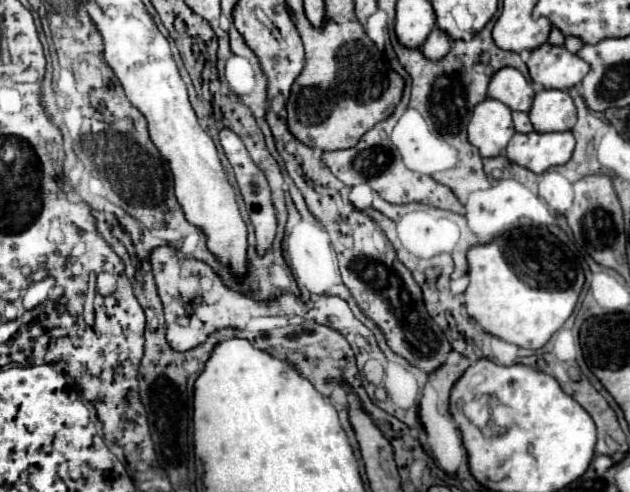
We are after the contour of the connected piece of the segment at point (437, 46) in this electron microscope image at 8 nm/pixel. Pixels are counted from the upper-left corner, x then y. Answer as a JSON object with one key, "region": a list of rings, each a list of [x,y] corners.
{"region":[[[434,27],[430,37],[426,39],[426,43],[422,47],[424,57],[436,61],[436,59],[442,59],[448,51],[450,51],[450,37],[448,37],[448,33],[438,29],[438,27]]]}

